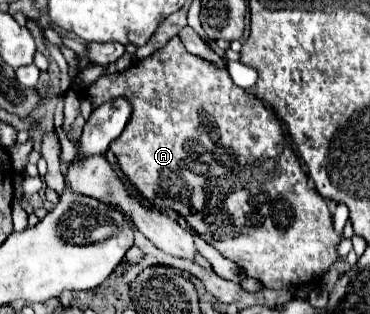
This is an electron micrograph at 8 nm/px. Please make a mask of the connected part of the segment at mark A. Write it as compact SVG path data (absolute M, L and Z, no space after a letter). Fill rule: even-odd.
M174 37L162 49L158 49L156 53L152 53L146 59L136 61L126 71L122 71L122 73L104 73L98 81L94 81L94 83L90 83L86 87L86 93L92 99L92 109L98 109L100 105L104 105L108 101L114 101L114 97L126 97L128 103L132 105L132 117L130 117L130 121L126 125L126 131L122 131L122 135L118 137L118 141L114 141L110 145L110 149L114 151L114 155L118 159L120 171L126 175L126 179L130 181L130 185L138 191L138 197L144 203L148 203L152 209L170 211L174 215L184 217L190 229L194 229L206 243L210 243L214 249L218 249L224 257L236 261L244 269L244 273L248 277L258 279L268 289L282 289L284 285L320 283L322 275L338 259L334 247L342 239L342 235L332 229L332 217L330 217L330 211L326 207L324 197L320 197L314 189L308 187L306 171L302 169L300 159L296 157L294 149L286 143L284 131L282 131L282 123L278 121L278 117L274 115L274 111L268 109L260 99L252 97L250 93L246 93L244 89L240 89L238 85L234 85L234 81L230 79L226 67L216 67L214 63L208 63L208 61L204 61L204 59L188 53L184 49L182 41L178 37Z

